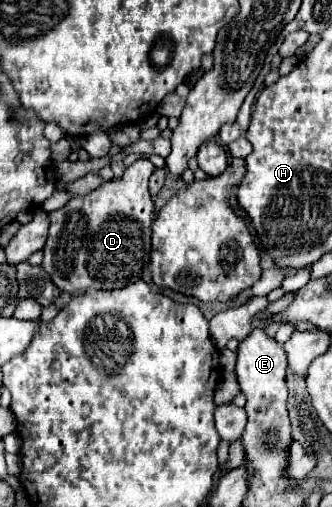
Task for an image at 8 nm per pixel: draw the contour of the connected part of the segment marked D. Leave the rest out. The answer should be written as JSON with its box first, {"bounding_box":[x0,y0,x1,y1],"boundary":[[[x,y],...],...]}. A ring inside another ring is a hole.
{"bounding_box":[42,159,154,291],"boundary":[[[138,159],[122,179],[102,183],[90,195],[72,197],[62,209],[50,213],[50,235],[44,245],[42,267],[60,291],[80,289],[116,289],[136,281],[150,283],[150,235],[154,201],[148,191],[148,179],[154,165]]]}

